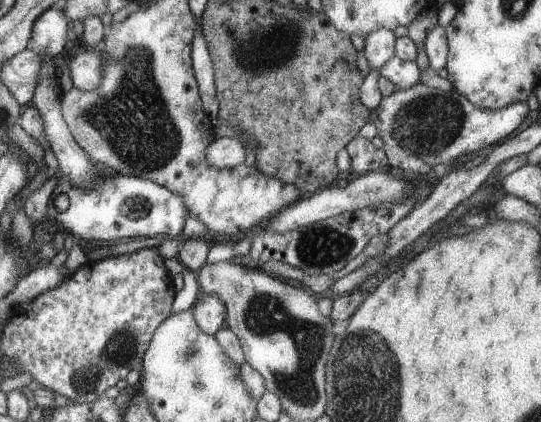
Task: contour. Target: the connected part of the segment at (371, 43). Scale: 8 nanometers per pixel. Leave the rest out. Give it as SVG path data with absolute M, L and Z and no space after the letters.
M387 29L376 30L366 38L363 50L368 66L380 74L380 70L396 56L395 34Z

